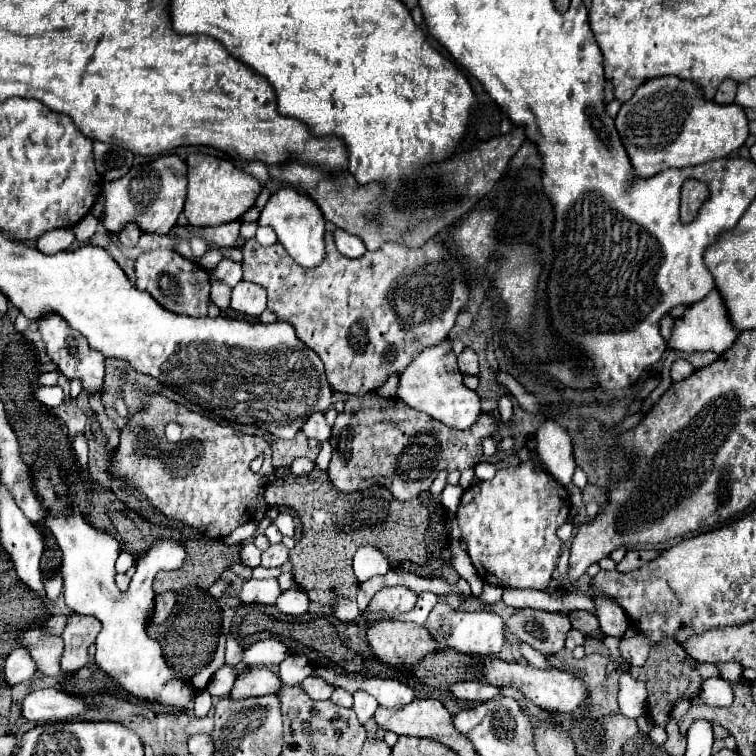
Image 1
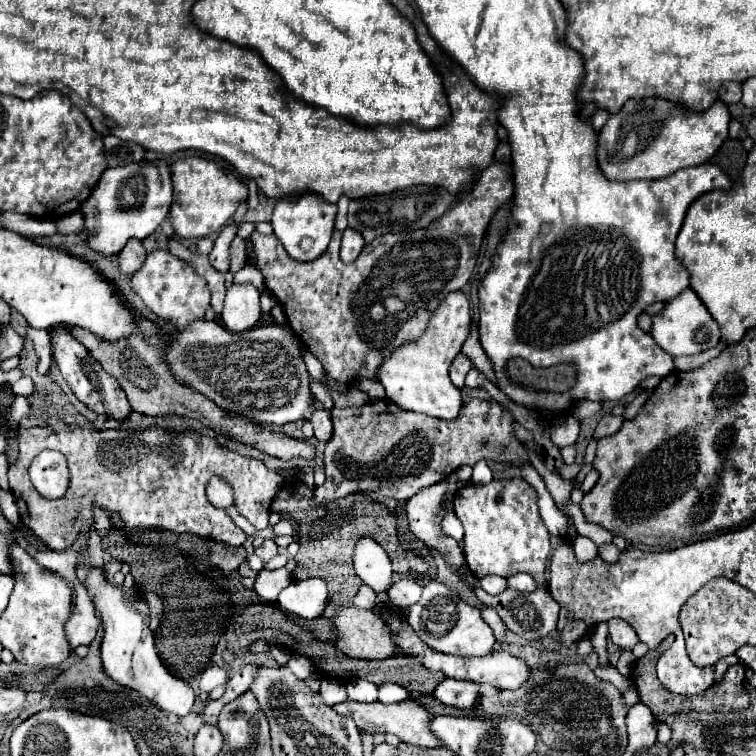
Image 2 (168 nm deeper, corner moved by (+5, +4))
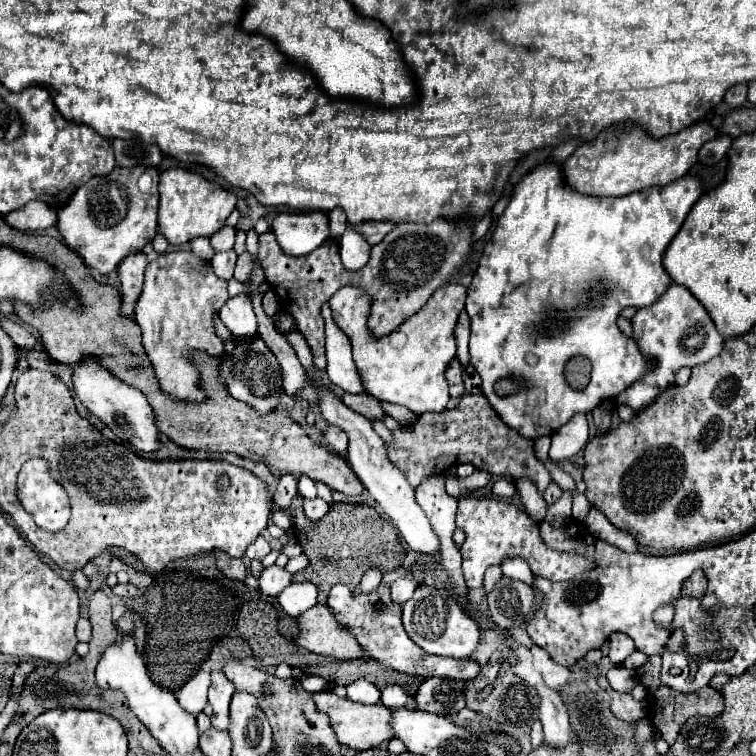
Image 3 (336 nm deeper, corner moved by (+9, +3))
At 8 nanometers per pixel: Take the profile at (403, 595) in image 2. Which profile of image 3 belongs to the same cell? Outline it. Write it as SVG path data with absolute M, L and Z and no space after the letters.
M396 579L390 587L392 591L392 601L398 603L398 605L404 605L412 595L414 595L414 589L416 589L416 581L412 579Z

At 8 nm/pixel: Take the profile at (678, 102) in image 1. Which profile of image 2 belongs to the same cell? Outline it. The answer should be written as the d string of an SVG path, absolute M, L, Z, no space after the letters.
M662 98L630 100L622 112L608 118L598 134L596 160L606 180L658 180L682 168L704 164L726 140L730 114L722 102L714 102L710 110L686 112L674 102Z

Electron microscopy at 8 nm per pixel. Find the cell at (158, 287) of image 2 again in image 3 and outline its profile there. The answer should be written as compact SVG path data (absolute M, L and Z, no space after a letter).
M190 251L164 253L156 261L148 263L134 317L142 329L142 343L154 365L160 387L172 399L204 399L204 393L196 387L198 371L190 363L190 351L200 349L214 357L224 353L222 339L214 333L212 317L226 299L226 281L214 275L208 261L198 259Z

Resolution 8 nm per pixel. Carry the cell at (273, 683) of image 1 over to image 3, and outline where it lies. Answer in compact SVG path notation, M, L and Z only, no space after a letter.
M212 671L212 685L208 689L208 703L214 707L212 713L212 727L226 731L228 729L228 705L230 697L236 689L232 687L232 681L226 679L222 671Z

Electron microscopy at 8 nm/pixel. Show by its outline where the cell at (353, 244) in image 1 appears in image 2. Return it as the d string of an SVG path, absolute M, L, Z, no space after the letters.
M346 228L344 234L342 234L342 248L340 248L342 262L346 262L346 264L354 262L360 256L360 252L362 252L364 246L366 246L366 242L364 242L362 234L356 232L356 230L352 230L352 228Z

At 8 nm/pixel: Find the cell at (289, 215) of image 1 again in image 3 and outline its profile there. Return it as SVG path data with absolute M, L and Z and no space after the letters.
M278 213L272 221L272 231L286 255L300 257L312 253L330 237L328 215L314 213Z

